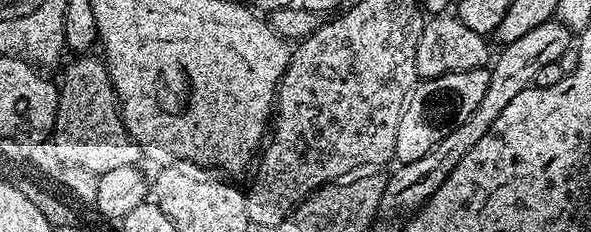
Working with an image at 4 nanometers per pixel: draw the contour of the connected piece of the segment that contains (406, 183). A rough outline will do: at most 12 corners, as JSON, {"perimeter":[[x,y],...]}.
{"perimeter":[[560,21],[504,44],[483,101],[429,154],[400,164],[381,211],[420,208],[575,35]]}

